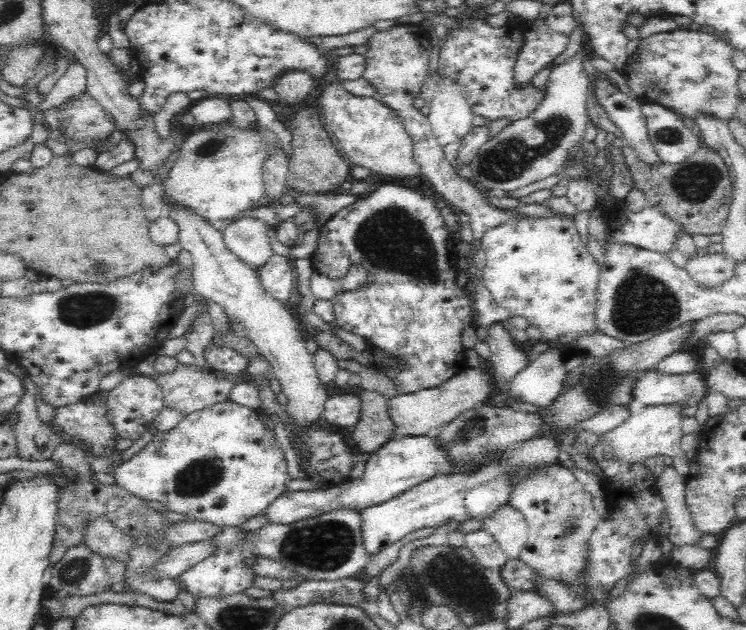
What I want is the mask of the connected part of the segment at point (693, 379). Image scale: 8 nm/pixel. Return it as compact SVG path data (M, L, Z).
M650 369L638 374L632 384L630 405L633 412L640 412L647 406L659 404L687 404L692 411L704 398L705 377L698 372L686 374L664 374L657 369Z

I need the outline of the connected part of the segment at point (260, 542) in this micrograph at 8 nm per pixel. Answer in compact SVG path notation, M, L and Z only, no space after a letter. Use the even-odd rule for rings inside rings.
M352 509L332 511L289 525L270 523L253 531L245 542L256 557L268 557L303 576L304 580L336 580L364 570L370 554L360 536L360 513Z

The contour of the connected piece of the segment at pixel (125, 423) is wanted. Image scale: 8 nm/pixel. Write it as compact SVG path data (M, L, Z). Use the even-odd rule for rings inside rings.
M147 375L128 376L108 392L97 391L88 397L88 401L90 403L102 403L106 407L104 413L106 413L106 419L116 433L116 438L126 438L131 442L138 440L152 426L154 419L165 407L161 386Z

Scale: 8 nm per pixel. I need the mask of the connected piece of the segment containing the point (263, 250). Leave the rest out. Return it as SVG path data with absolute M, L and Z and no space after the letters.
M244 216L234 220L222 234L228 250L245 265L257 269L274 254L268 237L271 228L264 221Z

